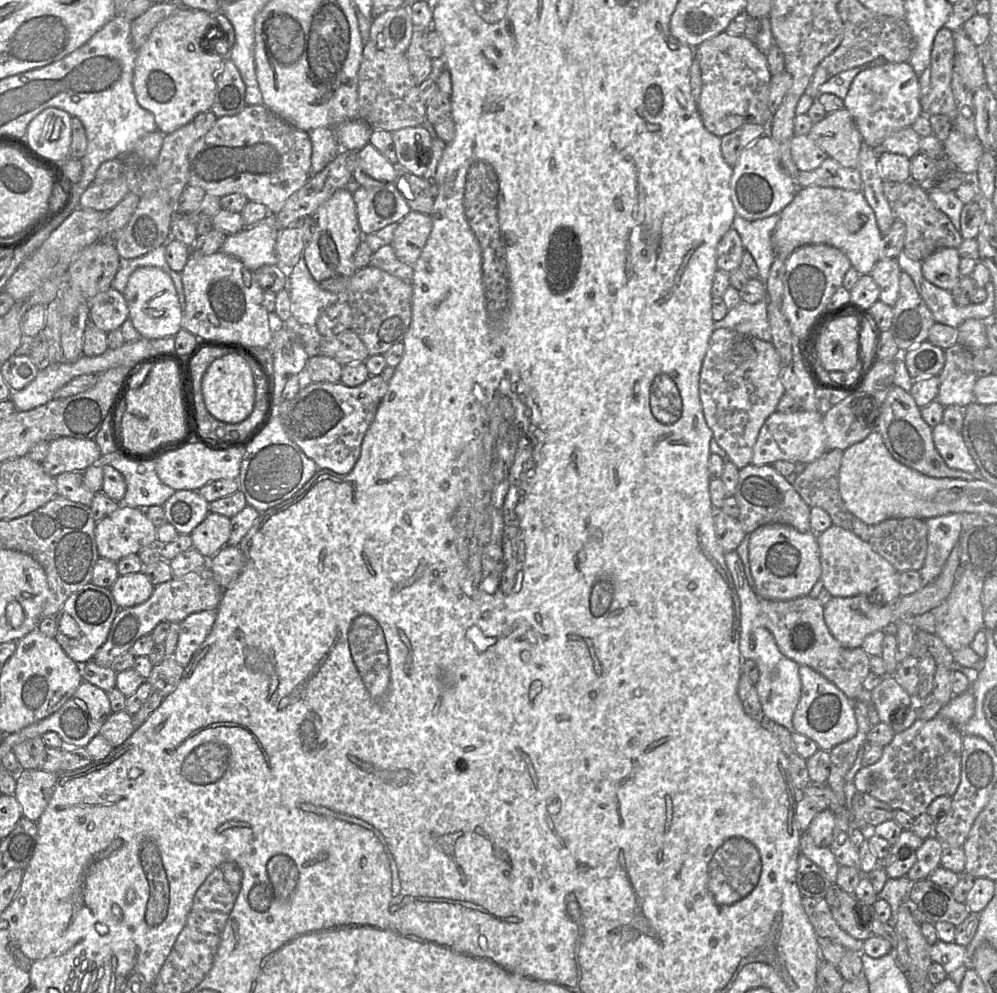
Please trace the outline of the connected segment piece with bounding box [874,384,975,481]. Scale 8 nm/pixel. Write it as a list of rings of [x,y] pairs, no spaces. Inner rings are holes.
[[[892,385],[880,407],[876,429],[892,457],[901,464],[933,478],[953,478],[971,481],[970,473],[949,468],[935,448],[932,428],[924,421],[913,397],[901,387]]]

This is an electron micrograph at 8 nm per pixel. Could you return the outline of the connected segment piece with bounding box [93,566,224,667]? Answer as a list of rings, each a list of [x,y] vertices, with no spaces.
[[[208,566],[154,586],[151,596],[144,603],[119,609],[106,642],[97,650],[93,661],[99,666],[109,667],[115,658],[127,652],[140,637],[151,634],[158,623],[181,623],[190,614],[216,610],[223,591]]]

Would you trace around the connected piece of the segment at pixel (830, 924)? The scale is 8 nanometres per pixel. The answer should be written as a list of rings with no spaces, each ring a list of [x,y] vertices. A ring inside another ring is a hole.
[[[802,897],[802,905],[818,939],[831,939],[846,950],[862,952],[863,941],[853,938],[838,925],[824,898]]]

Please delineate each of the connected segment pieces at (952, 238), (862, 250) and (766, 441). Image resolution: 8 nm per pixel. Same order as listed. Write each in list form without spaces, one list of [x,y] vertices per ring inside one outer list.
[[[908,181],[900,197],[892,203],[896,219],[901,220],[906,228],[903,252],[911,259],[923,261],[941,248],[958,248],[963,240],[949,217],[930,200],[924,185]]]
[[[819,186],[798,188],[792,201],[779,213],[771,240],[775,256],[783,258],[806,245],[830,245],[841,250],[860,275],[870,274],[882,257],[883,235],[862,191]]]
[[[798,409],[792,413],[775,411],[762,425],[753,447],[751,464],[773,465],[778,460],[808,464],[820,458],[827,448],[827,436],[823,426],[823,415],[819,411]]]

